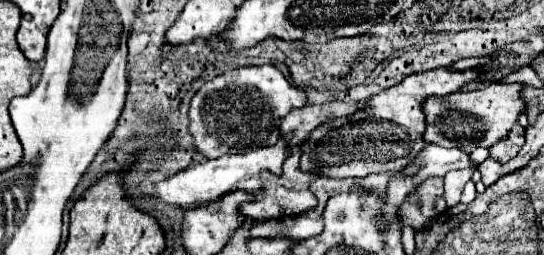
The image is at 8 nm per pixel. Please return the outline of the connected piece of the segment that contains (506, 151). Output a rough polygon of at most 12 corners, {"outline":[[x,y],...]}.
{"outline":[[516,124],[504,142],[490,148],[490,158],[508,162],[524,146],[524,128]]}

